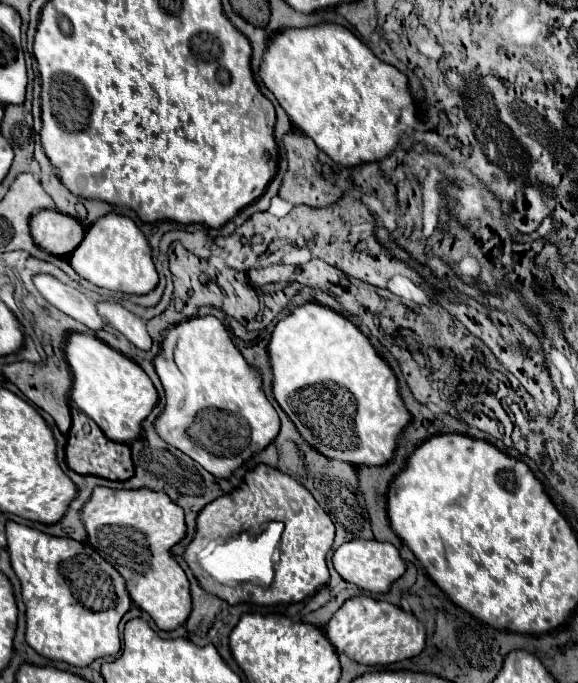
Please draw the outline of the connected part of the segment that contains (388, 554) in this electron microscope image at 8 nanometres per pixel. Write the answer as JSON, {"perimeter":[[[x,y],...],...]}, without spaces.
{"perimeter":[[[352,540],[352,542],[342,544],[334,552],[332,564],[346,582],[352,582],[352,584],[356,584],[368,592],[376,592],[376,594],[388,592],[392,582],[398,580],[406,572],[406,564],[400,558],[398,550],[390,542],[378,542],[378,540]]]}

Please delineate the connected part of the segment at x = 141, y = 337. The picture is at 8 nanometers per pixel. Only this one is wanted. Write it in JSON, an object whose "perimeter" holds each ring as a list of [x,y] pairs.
{"perimeter":[[[98,302],[98,312],[104,318],[104,324],[122,332],[136,348],[140,350],[150,350],[152,346],[152,338],[146,330],[146,324],[142,318],[138,318],[136,314],[132,314],[130,310],[126,310],[124,306],[116,304],[116,302]]]}

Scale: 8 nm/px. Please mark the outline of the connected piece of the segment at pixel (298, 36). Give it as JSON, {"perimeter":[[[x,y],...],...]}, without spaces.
{"perimeter":[[[338,24],[286,28],[274,34],[260,76],[290,120],[346,168],[382,160],[418,122],[406,74],[378,60],[362,40]]]}

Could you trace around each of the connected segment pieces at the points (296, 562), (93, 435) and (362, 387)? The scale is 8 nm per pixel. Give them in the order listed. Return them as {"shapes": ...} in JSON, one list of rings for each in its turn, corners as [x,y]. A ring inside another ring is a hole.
{"shapes":[[[[258,464],[256,480],[248,480],[232,494],[216,498],[216,502],[208,504],[198,514],[196,538],[184,550],[184,558],[188,566],[192,568],[194,576],[198,578],[200,586],[212,596],[218,596],[232,604],[246,602],[246,600],[258,602],[262,606],[290,604],[290,602],[302,602],[314,596],[318,588],[328,584],[330,574],[326,568],[326,554],[332,548],[332,542],[334,542],[334,524],[330,516],[314,500],[314,496],[292,476],[276,468],[270,468],[266,464]],[[272,520],[284,522],[284,534],[280,542],[280,560],[276,564],[276,570],[274,570],[276,574],[274,574],[274,582],[270,584],[270,588],[262,588],[256,584],[244,584],[240,588],[222,586],[196,562],[198,552],[208,542],[212,542],[212,538],[228,538],[228,534],[240,534],[240,530],[260,530],[264,524]]],[[[72,408],[72,428],[68,434],[66,464],[76,474],[84,474],[84,476],[92,474],[92,476],[100,476],[106,480],[128,480],[134,474],[130,446],[108,440],[98,428],[98,424],[92,418],[88,418],[84,412],[80,412],[78,408]]],[[[306,302],[276,324],[268,356],[274,372],[274,398],[312,448],[352,466],[384,466],[392,460],[398,440],[410,422],[410,412],[398,394],[398,380],[392,368],[378,356],[358,326],[328,306]]]]}

